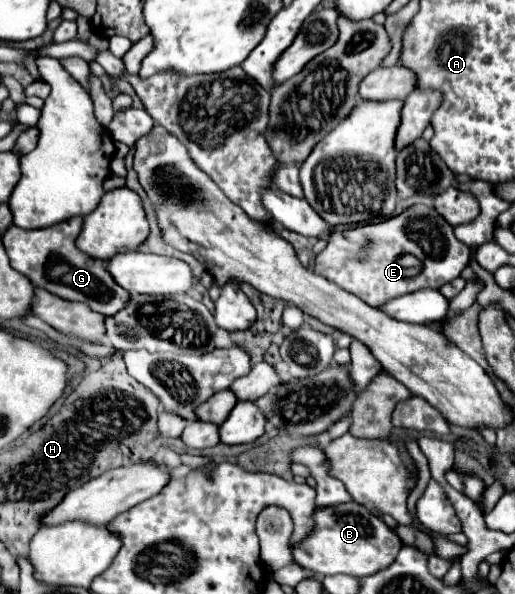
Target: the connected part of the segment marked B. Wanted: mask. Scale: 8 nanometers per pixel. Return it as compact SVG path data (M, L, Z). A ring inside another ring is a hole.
M356 502L338 506L326 506L314 510L314 532L306 540L292 548L292 556L302 568L310 568L318 576L348 574L356 578L372 576L374 572L388 568L402 548L400 538L378 516Z

